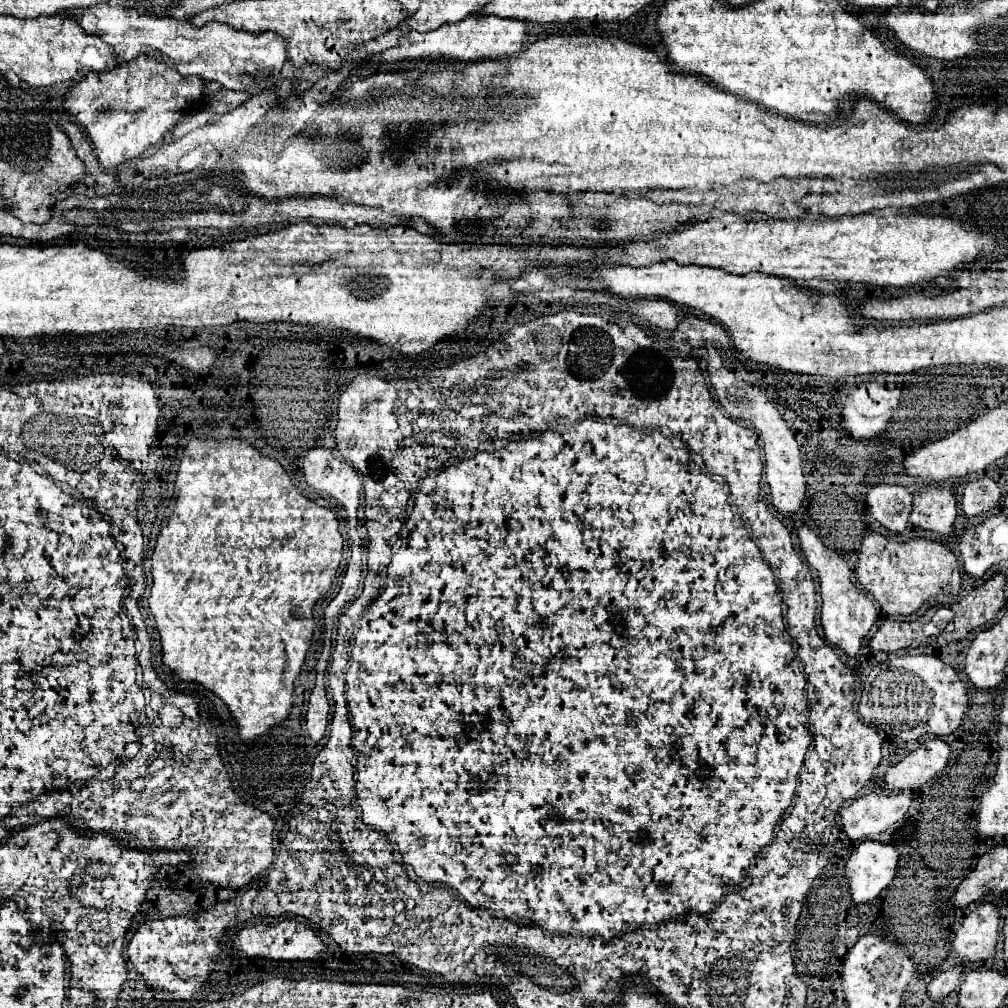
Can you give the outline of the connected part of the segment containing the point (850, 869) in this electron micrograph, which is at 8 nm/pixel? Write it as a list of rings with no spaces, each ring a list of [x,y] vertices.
[[[862,841],[844,867],[844,879],[852,903],[858,905],[876,899],[880,891],[890,885],[896,873],[898,857],[900,855],[892,845]]]

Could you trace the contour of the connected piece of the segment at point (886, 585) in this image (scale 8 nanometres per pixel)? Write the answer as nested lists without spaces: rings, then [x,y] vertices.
[[[870,531],[862,539],[856,561],[858,581],[888,615],[910,615],[918,611],[930,597],[960,593],[960,563],[956,555],[942,543],[932,539],[914,537],[908,541],[894,541],[876,531]]]

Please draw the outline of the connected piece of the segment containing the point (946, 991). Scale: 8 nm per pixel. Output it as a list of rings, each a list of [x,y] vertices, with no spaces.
[[[957,965],[935,976],[928,985],[928,994],[936,1002],[942,1002],[960,984],[963,966]]]

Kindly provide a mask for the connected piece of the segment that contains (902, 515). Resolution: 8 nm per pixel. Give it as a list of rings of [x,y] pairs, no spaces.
[[[870,485],[866,503],[874,519],[892,533],[902,533],[906,529],[908,515],[912,511],[912,493],[904,485]]]

